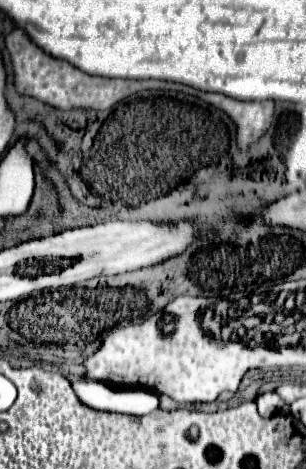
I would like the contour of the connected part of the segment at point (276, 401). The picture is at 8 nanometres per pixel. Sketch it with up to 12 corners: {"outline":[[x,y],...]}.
{"outline":[[276,392],[260,394],[258,412],[266,418],[290,412]]}

